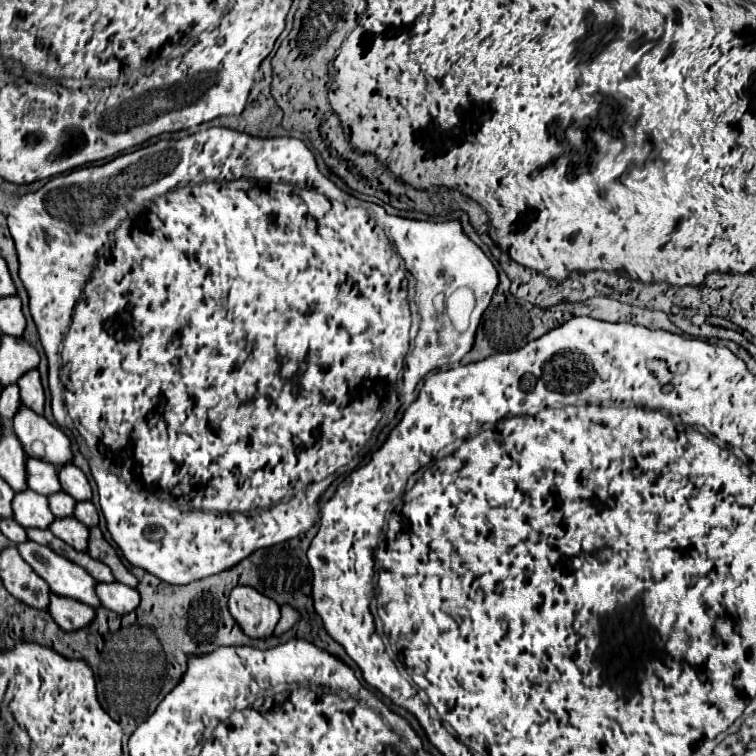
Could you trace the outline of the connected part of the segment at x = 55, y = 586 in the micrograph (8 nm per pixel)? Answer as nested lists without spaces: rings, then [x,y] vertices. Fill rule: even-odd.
[[[32,540],[18,544],[16,548],[20,556],[32,566],[32,570],[48,582],[56,596],[72,598],[92,608],[100,608],[100,600],[94,590],[96,580],[84,572],[84,568],[68,562],[68,558],[58,556],[48,546],[36,544]]]

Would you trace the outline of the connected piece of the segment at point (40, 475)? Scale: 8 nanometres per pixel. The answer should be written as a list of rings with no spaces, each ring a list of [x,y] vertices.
[[[28,458],[28,488],[40,492],[42,496],[52,496],[60,492],[58,470],[52,464],[44,464],[44,460]]]

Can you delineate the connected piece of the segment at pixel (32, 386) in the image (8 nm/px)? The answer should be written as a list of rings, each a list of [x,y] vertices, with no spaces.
[[[28,372],[28,376],[22,376],[18,380],[22,404],[30,408],[36,414],[44,414],[44,388],[40,384],[38,372]]]

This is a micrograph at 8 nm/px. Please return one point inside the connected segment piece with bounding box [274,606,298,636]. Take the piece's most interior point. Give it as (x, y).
(288, 618)

